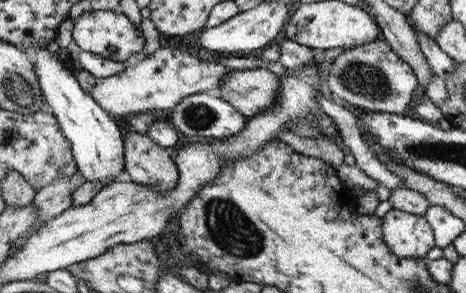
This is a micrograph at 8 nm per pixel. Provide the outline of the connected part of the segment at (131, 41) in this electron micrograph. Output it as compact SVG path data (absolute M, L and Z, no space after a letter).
M92 10L82 13L73 22L72 36L78 48L119 63L126 62L134 52L142 52L146 42L141 27L135 25L124 13L118 14L114 11Z

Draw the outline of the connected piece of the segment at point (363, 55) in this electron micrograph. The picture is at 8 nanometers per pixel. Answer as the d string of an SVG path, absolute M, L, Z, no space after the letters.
M379 39L340 53L328 66L327 72L327 84L332 94L370 113L388 112L402 116L419 83L414 69L386 41Z

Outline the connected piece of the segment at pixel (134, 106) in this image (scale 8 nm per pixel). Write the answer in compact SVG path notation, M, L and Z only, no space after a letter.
M162 48L124 72L100 80L90 95L107 113L123 123L123 116L151 110L172 110L183 98L191 94L205 93L220 87L222 80L232 70L211 59L199 60L184 54L182 50Z

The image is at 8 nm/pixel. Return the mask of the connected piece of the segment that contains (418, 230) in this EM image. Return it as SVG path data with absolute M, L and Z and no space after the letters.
M390 210L382 217L382 236L384 244L402 258L425 258L429 250L435 246L435 236L430 223L422 215Z

